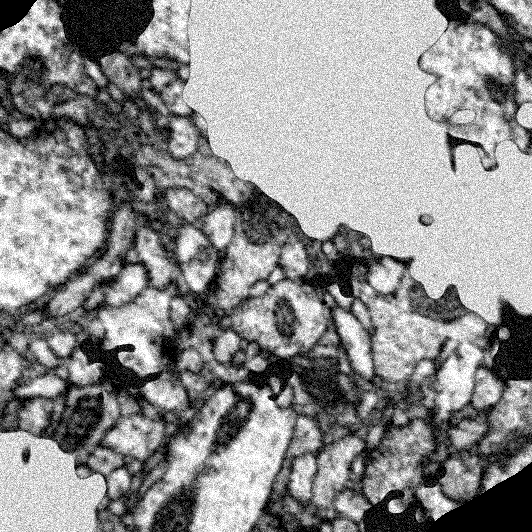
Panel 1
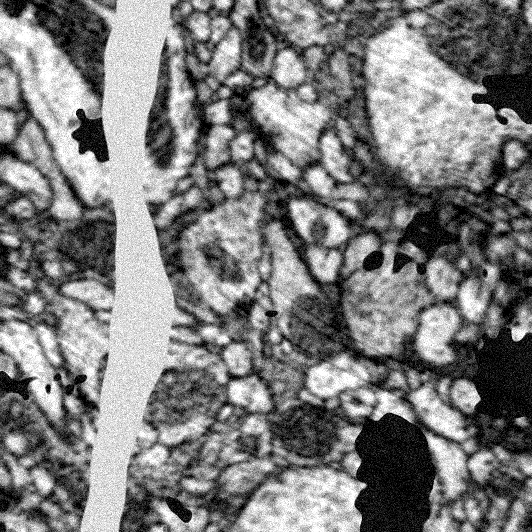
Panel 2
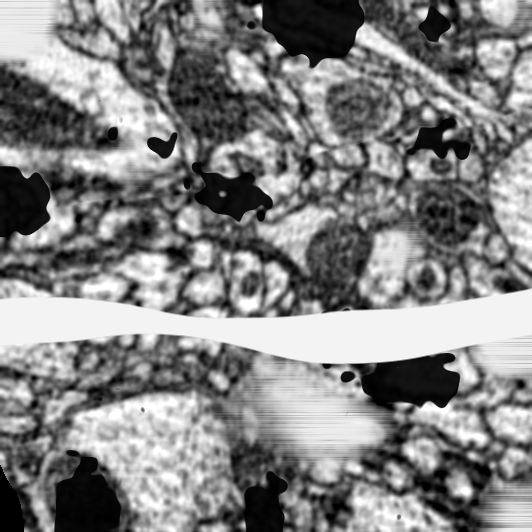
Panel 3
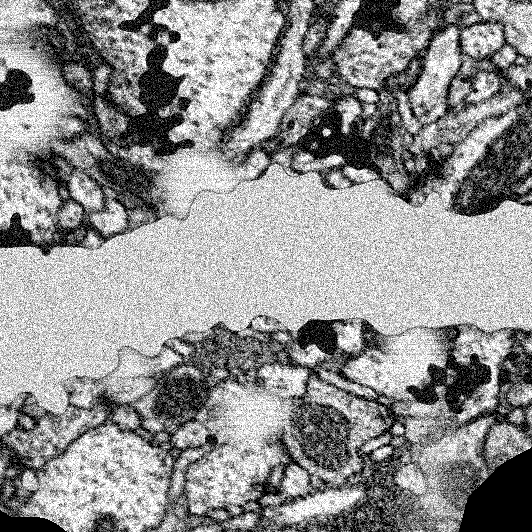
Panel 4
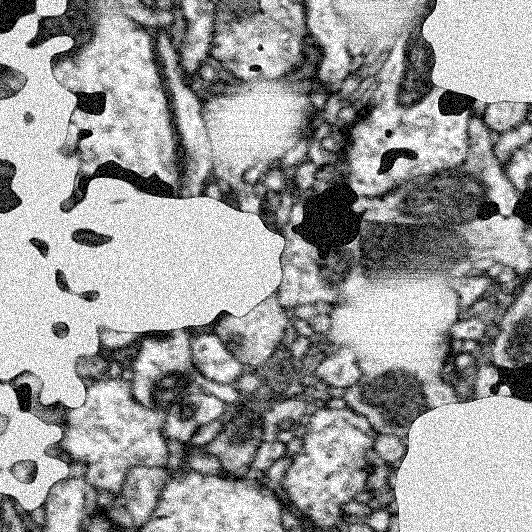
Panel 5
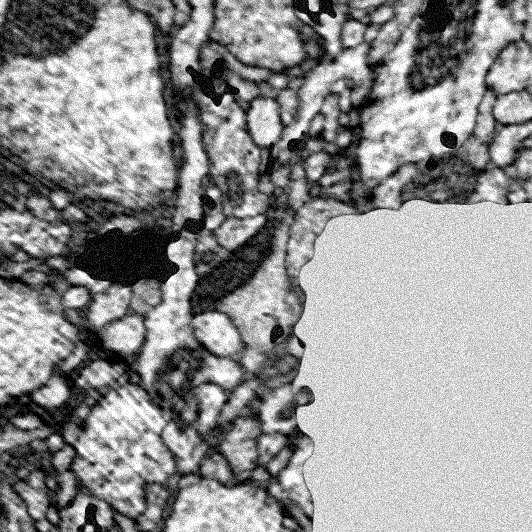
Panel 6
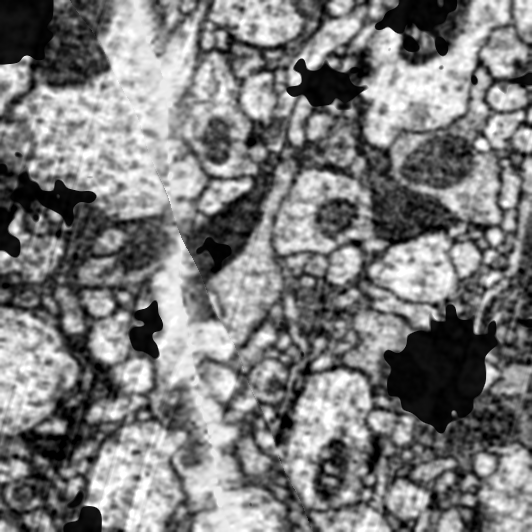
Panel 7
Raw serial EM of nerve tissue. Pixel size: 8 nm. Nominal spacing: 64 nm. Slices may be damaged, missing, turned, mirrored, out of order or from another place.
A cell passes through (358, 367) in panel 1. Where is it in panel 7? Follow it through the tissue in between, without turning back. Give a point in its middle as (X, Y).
(466, 257)

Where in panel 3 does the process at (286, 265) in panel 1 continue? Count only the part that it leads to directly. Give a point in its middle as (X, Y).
(318, 177)

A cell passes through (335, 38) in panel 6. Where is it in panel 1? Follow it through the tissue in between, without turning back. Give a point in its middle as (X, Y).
(132, 436)

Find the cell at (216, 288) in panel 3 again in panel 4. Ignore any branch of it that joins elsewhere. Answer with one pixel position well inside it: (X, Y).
(307, 162)

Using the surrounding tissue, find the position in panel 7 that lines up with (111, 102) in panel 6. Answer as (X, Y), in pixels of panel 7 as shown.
(126, 128)

